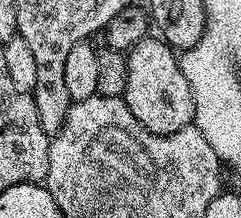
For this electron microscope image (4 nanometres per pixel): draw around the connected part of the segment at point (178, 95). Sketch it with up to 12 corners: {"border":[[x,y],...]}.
{"border":[[160,37],[127,51],[123,97],[153,134],[194,125],[191,84]]}

